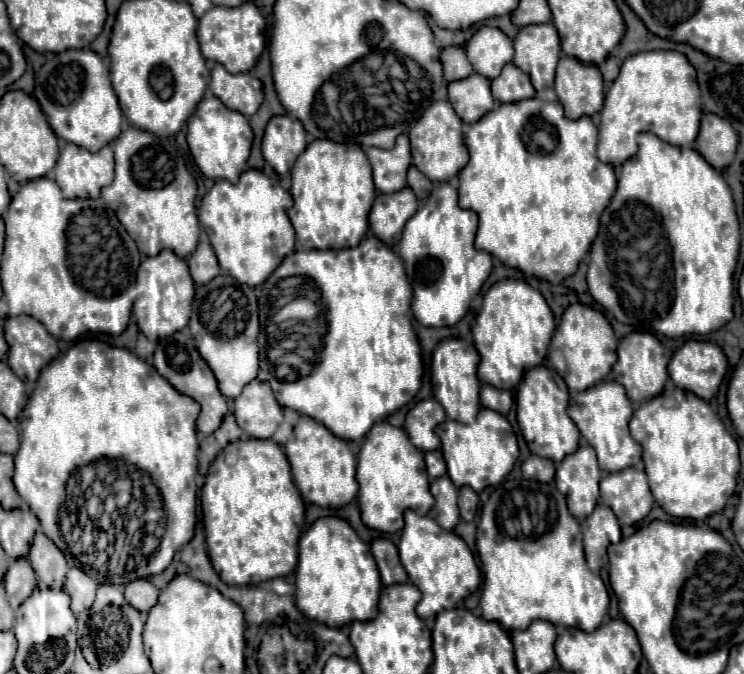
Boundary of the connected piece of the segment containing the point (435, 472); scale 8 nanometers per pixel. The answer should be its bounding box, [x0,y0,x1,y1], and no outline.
[424,450,446,480]

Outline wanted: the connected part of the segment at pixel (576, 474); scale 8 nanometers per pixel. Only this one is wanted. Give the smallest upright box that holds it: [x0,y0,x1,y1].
[556,442,600,520]

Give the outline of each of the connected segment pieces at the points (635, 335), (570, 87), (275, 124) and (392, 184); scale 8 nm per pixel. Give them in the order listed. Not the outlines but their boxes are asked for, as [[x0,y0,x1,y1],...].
[[612,332,668,402],[554,58,604,120],[262,116,306,176],[368,134,412,194]]

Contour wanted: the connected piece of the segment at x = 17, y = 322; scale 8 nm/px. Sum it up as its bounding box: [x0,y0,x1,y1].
[4,316,60,390]

